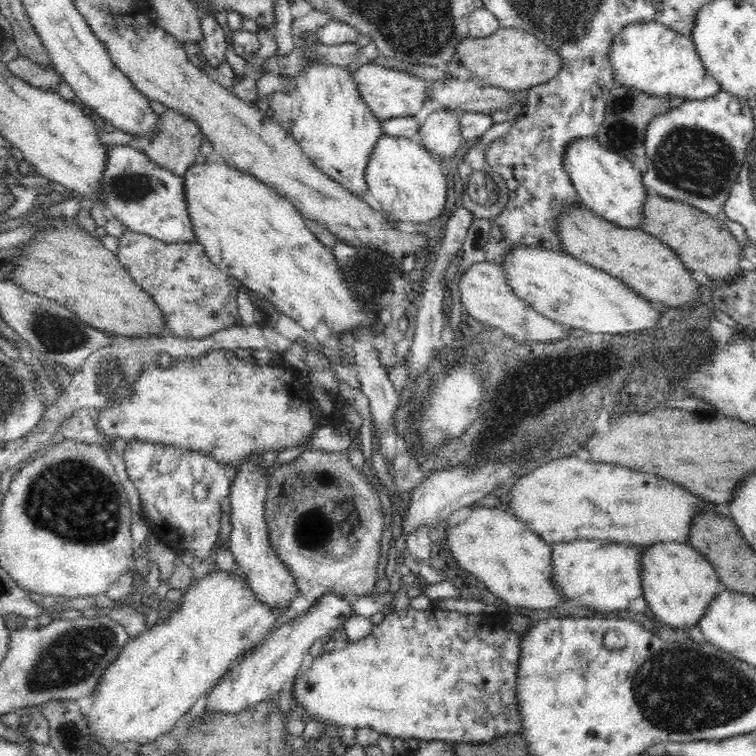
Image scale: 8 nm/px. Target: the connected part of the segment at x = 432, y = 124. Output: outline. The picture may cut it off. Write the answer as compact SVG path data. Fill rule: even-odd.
M442 108L428 115L424 124L420 125L416 136L422 146L435 157L445 157L450 161L458 147L466 145L459 125L459 113Z

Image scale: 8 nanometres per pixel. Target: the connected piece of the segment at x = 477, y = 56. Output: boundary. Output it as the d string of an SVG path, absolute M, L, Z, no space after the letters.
M499 27L495 34L482 39L468 36L456 46L456 53L459 54L460 64L470 71L472 77L487 80L490 86L514 92L552 80L563 64L558 51L541 42L536 35L516 28Z

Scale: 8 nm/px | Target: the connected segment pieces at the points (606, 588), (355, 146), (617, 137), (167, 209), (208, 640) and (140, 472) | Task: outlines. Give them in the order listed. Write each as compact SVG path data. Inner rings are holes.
M592 539L554 543L552 579L564 601L578 600L598 610L627 610L630 600L644 594L640 558L640 545Z
M312 62L300 74L296 74L295 89L289 93L294 99L290 131L314 165L356 196L367 198L366 168L383 130L381 121L372 114L361 97L351 74L347 67L330 66L321 62Z
M620 84L611 90L604 120L596 138L603 147L626 155L638 145L644 144L645 132L651 120L656 118L656 115L668 112L670 109L667 97L650 96L641 90Z
M117 145L117 146L107 146L107 149L109 150L108 152L108 162L106 162L106 172L104 172L104 182L106 184L103 185L103 188L101 190L101 200L100 203L95 203L95 204L100 204L104 210L106 210L107 215L113 215L116 219L121 221L127 229L130 229L130 231L138 232L138 233L144 233L150 235L152 238L156 238L157 240L162 240L163 242L168 242L168 243L174 243L174 242L191 242L195 241L196 235L194 235L194 227L192 227L192 219L190 219L190 215L188 215L188 203L186 203L186 189L184 189L184 177L176 174L172 174L172 171L165 169L164 167L160 167L160 165L153 163L152 160L150 160L150 157L146 155L146 153L142 153L142 151L138 150L138 148L134 148L134 146L127 146L127 145Z
M219 568L190 582L190 586L182 592L182 598L176 600L177 609L170 610L166 621L159 619L154 626L146 628L144 634L129 638L118 658L106 668L104 676L96 684L98 688L92 692L91 710L84 716L90 717L87 722L95 740L109 750L114 746L144 746L172 732L185 714L200 705L203 697L229 671L235 658L254 643L264 640L270 634L276 619L282 615L279 610L273 610L257 600L238 571L226 573Z
M130 441L123 458L129 479L139 493L141 518L152 523L151 533L170 544L178 554L192 552L198 562L209 558L218 540L220 519L224 516L220 502L228 496L231 484L224 473L224 466L202 452L148 441Z

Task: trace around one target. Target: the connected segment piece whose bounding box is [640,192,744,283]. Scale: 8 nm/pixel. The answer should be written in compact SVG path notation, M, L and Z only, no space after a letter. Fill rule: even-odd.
M648 192L640 229L666 243L688 269L704 272L717 283L733 282L744 272L740 267L743 248L722 217L712 217L692 205Z

